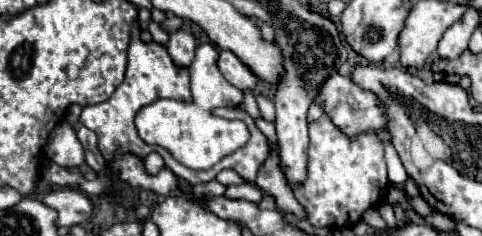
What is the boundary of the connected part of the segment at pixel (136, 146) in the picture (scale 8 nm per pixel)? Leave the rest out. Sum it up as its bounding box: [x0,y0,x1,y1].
[81,25,191,159]

